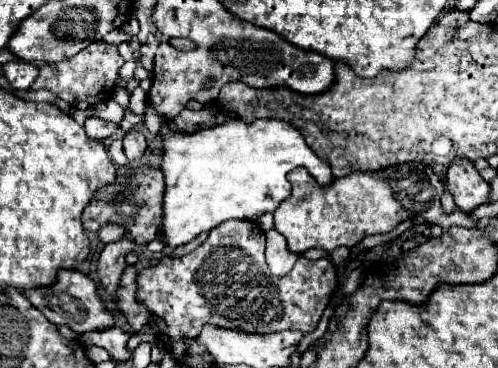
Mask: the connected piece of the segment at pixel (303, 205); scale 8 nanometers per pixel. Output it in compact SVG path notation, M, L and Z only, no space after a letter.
M424 161L400 163L370 173L352 171L346 177L334 179L326 187L322 187L308 173L308 169L298 167L288 173L288 181L292 183L292 195L284 199L274 211L274 227L286 237L288 247L294 253L302 253L312 247L324 251L334 251L342 245L352 247L360 243L366 235L390 233L396 225L414 215L424 217L428 223L440 225L444 231L448 231L452 225L478 225L460 209L450 215L442 211L440 197L444 193L444 183Z

